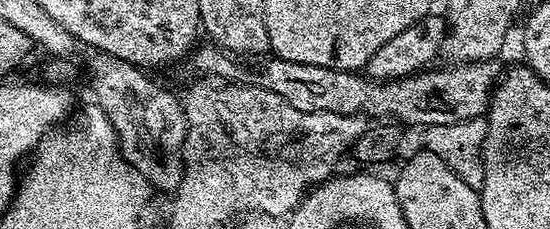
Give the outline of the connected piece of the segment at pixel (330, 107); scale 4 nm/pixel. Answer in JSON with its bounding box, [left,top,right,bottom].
[258,57,500,129]

